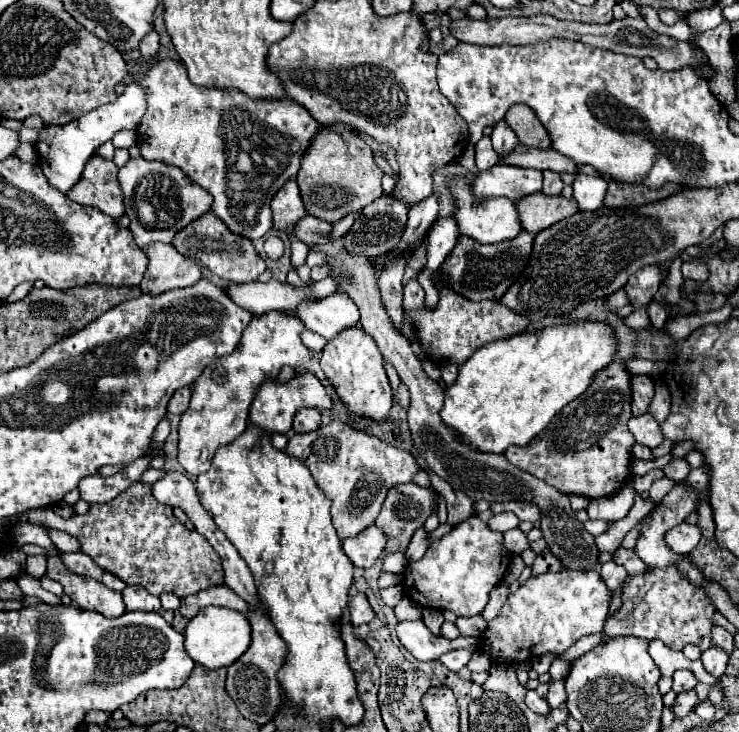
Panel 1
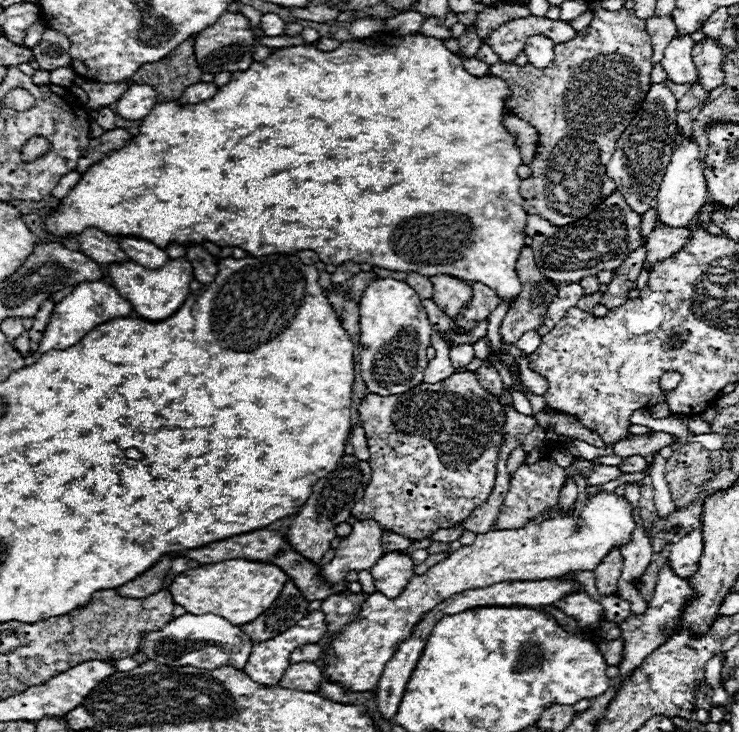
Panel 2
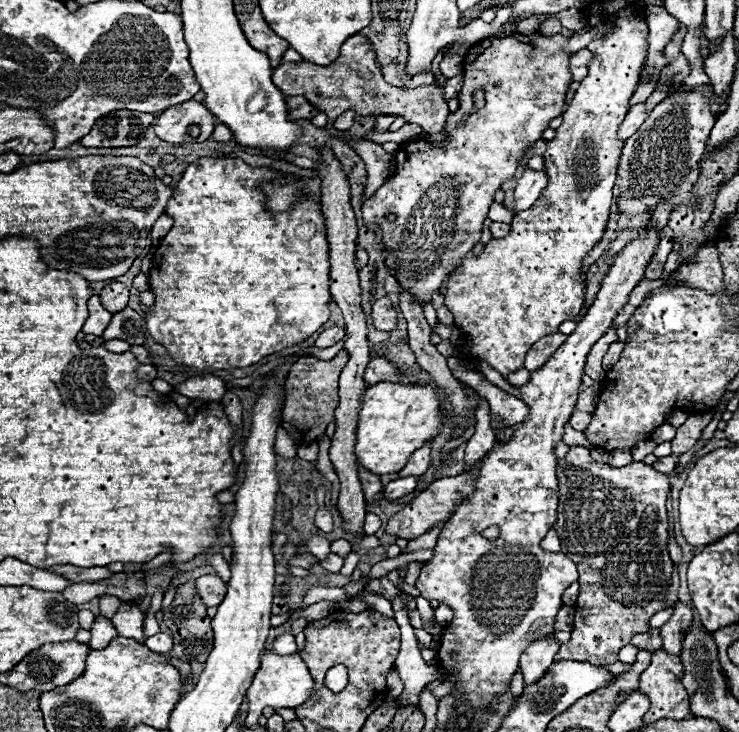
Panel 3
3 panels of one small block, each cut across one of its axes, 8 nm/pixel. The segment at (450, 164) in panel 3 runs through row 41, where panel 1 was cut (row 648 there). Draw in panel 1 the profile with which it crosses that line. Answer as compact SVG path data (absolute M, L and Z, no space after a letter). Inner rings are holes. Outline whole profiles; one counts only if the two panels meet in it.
M560 570L534 576L514 594L510 594L500 614L488 622L482 634L482 652L486 652L492 662L498 658L500 662L512 664L524 662L528 652L532 656L546 652L562 654L582 636L602 632L608 618L610 600L612 592L606 588L606 582L602 582L596 570Z

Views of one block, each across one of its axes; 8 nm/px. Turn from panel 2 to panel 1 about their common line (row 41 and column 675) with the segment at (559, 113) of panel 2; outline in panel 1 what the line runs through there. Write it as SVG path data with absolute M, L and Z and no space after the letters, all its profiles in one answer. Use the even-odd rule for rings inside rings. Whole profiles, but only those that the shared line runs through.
M650 568L644 576L628 576L624 592L622 592L622 608L614 612L606 626L604 636L640 636L646 640L662 640L672 650L682 650L686 644L696 644L700 650L712 646L712 614L716 608L708 600L708 596L692 586L676 568Z

